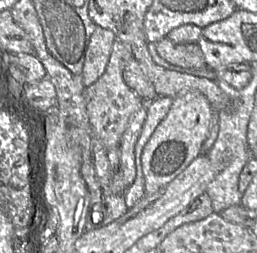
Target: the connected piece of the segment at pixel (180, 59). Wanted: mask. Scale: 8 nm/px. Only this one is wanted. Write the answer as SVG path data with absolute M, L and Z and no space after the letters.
M167 36L156 43L159 56L173 66L184 69L206 68L203 52L197 43L174 43Z

